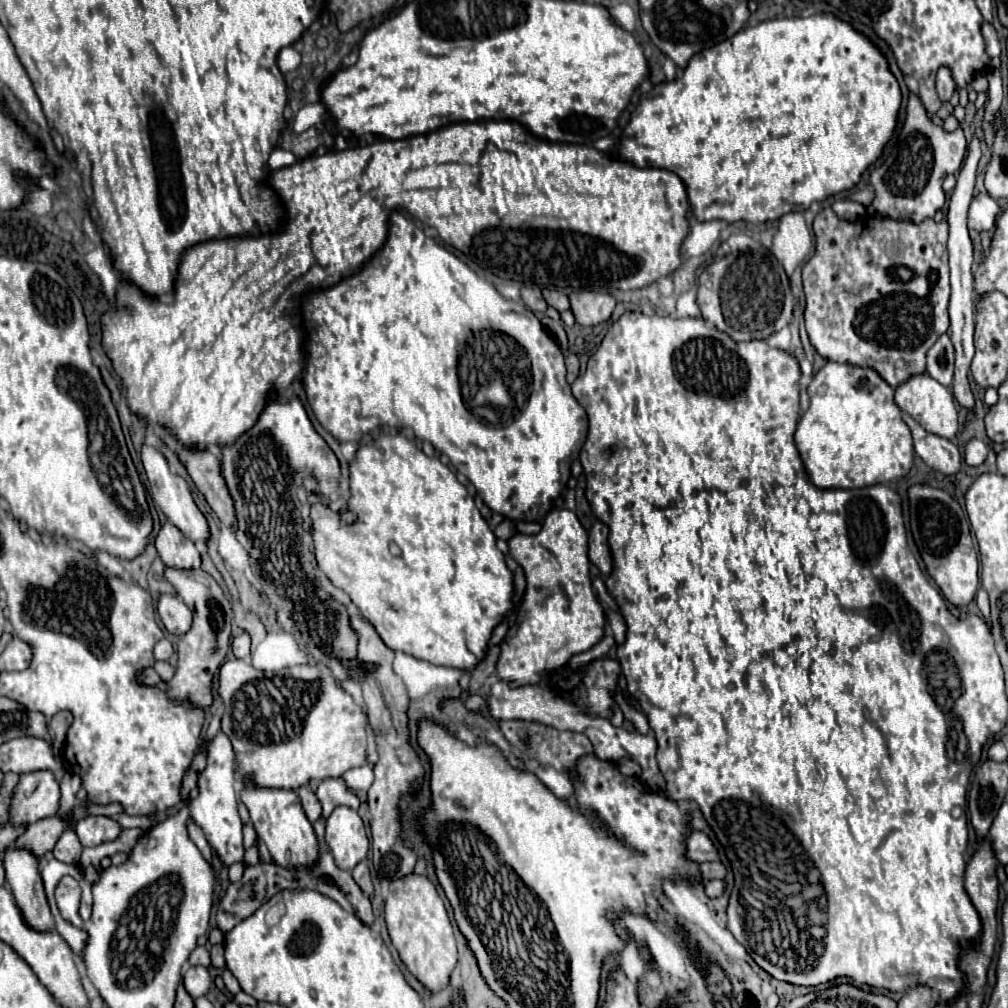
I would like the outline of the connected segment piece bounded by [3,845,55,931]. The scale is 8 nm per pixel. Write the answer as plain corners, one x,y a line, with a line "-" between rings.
9,845
3,851
3,865
7,873
7,883
25,921
39,931
53,929
55,923
45,897
43,879
39,873
39,859
29,849

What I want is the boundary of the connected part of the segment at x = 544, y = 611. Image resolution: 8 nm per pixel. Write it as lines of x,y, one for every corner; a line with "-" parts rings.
553,509
537,535
515,533
507,545
511,557
525,573
527,589
515,625
509,627
501,641
495,675
509,687
535,685
603,637
605,613
591,589
587,533
573,511

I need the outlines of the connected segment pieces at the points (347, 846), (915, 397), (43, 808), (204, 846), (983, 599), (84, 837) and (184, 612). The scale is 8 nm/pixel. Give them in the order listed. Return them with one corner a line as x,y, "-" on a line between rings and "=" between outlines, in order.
337,807
329,815
325,841
331,847
335,863
347,871
351,871
359,861
363,861
369,851
365,825
359,813
349,807
=
927,373
913,375
907,381
903,381
901,385
897,385
895,403
899,405
901,411
909,413
927,433
935,433
935,435
945,437
945,439
955,437
955,433
957,433
957,409
953,403
953,395
941,383
937,383
933,377
929,377
=
33,771
21,775
11,803
11,823
35,823
59,811
61,789
53,771
=
191,819
187,823
187,830
190,839
197,845
201,851
203,857
207,862
212,864
212,852
211,847
202,831
202,829
=
979,589
977,591
977,597
975,597
975,601
977,601
977,607
981,609
981,613
983,613
983,619
985,619
985,623
989,625
989,599
987,599
987,593
985,593
985,589
=
89,815
89,817
83,817
75,825
75,833
83,847
93,847
93,845
105,843
105,841
113,841
113,839
117,839
119,831
121,831
121,827
111,817
=
161,595
157,601
157,613
165,629
173,635
183,635
191,627
191,611
175,595

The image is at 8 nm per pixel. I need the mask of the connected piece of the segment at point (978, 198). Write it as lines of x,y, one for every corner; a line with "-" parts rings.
979,193
973,197
969,205
969,229
975,231
991,231
995,227
995,219
999,213
999,205
987,193

